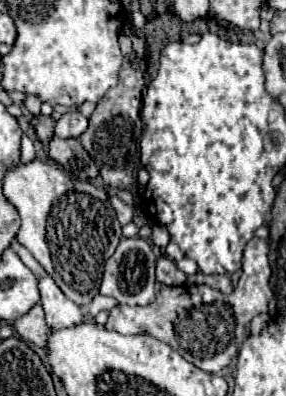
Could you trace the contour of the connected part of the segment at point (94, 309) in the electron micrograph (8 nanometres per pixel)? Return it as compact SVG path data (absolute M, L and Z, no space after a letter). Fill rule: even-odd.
M95 295L93 301L87 305L87 315L89 317L95 317L99 311L105 311L105 309L111 309L115 307L117 301L111 299L111 297L103 297L103 295Z

